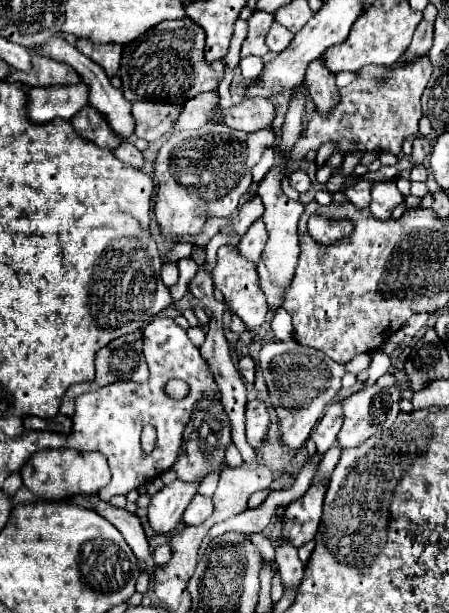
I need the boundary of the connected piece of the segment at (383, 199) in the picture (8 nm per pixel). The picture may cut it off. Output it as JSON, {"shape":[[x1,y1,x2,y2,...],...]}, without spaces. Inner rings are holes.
{"shape":[[382,181,374,183,372,187,372,203,370,211,378,219,390,219,392,211,404,201,402,193,396,187,396,181]]}

